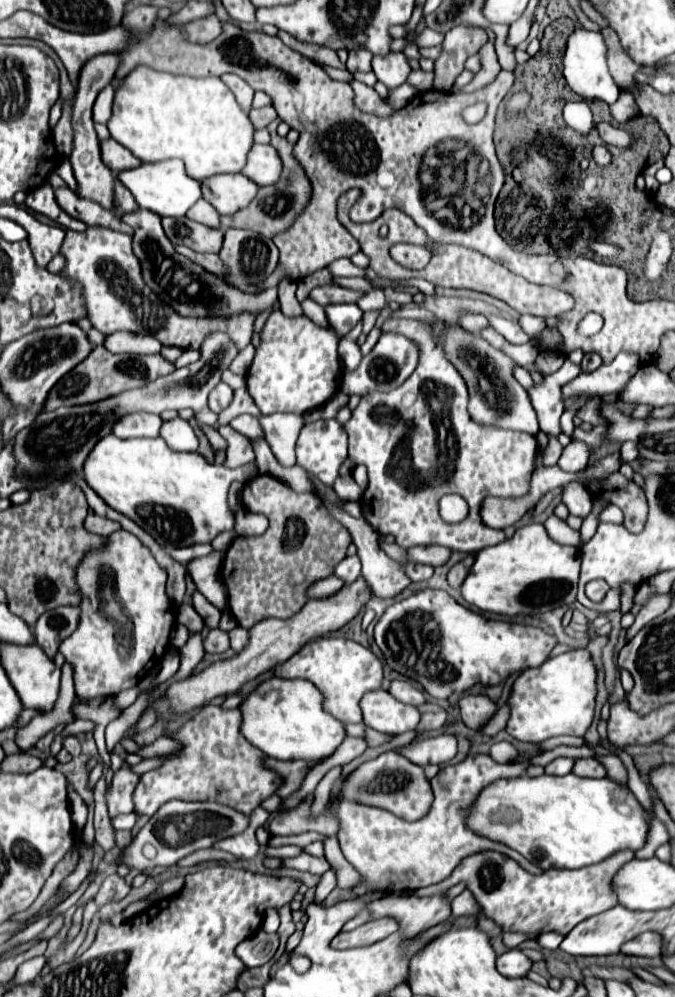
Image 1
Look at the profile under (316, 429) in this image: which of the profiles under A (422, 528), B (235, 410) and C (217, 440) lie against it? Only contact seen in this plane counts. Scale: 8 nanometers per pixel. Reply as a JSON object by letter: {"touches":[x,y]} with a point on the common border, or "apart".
{"A":{"touches":[347,439]},"B":"apart","C":"apart"}

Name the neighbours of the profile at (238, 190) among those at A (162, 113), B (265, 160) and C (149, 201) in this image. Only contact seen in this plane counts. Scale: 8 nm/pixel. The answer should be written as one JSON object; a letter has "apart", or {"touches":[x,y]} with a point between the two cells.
{"A":{"touches":[219,173]},"B":{"touches":[249,179]},"C":{"touches":[200,188]}}

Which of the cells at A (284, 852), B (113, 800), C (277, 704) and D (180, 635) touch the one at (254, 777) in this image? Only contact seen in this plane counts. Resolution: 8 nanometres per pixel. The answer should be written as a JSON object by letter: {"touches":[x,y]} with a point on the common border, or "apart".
{"A":"apart","B":{"touches":[132,793]},"C":{"touches":[245,737]},"D":"apart"}

